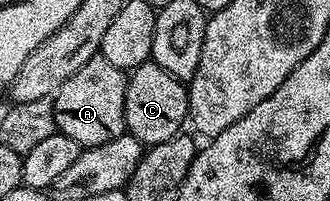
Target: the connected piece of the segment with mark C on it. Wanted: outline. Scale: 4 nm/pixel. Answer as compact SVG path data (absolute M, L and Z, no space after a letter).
M154 61L143 62L138 69L127 75L126 104L124 105L124 129L138 139L145 147L162 144L162 140L170 140L175 134L181 133L182 127L188 122L188 88L179 82L166 68Z

